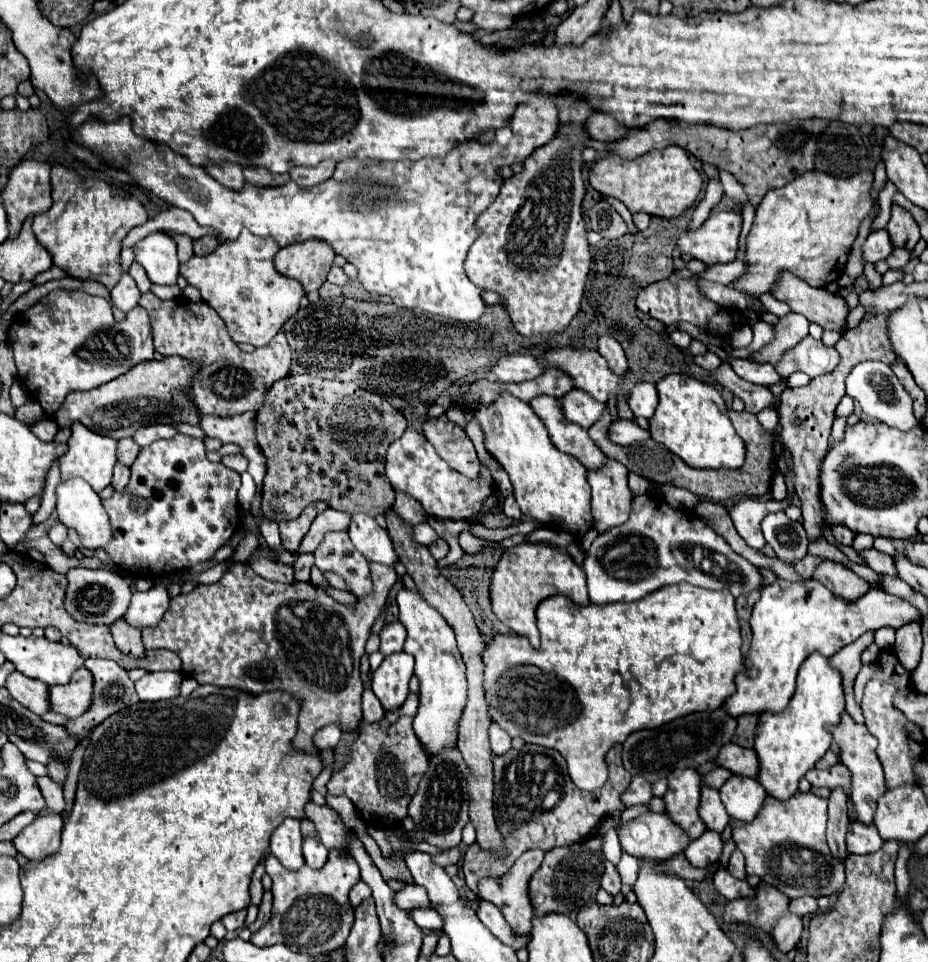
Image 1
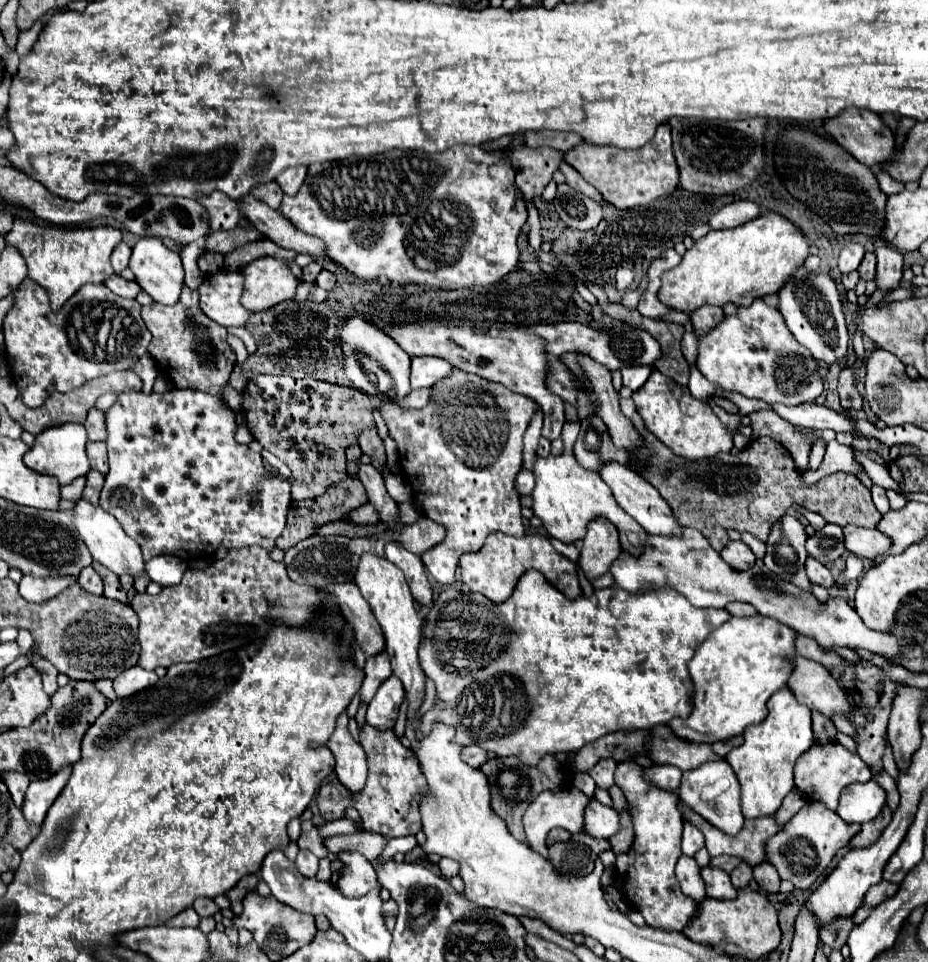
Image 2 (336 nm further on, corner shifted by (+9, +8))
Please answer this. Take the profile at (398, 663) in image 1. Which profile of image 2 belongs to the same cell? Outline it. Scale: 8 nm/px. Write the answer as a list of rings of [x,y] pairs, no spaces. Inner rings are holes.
[[[391,675],[387,681],[383,681],[381,687],[377,689],[375,697],[369,701],[367,723],[377,729],[393,727],[397,721],[397,713],[399,713],[403,695],[405,695],[403,683],[395,675]]]

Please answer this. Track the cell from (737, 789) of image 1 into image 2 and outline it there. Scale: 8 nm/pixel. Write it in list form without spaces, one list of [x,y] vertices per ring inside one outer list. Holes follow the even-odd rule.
[[[711,761],[707,765],[701,765],[699,769],[683,773],[683,781],[677,789],[677,795],[683,805],[699,813],[703,819],[707,819],[711,825],[715,825],[727,835],[737,835],[743,827],[745,819],[741,813],[741,785],[727,761]]]

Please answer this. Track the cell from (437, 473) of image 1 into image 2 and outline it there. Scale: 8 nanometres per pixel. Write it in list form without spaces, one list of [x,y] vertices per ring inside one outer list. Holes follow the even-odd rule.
[[[465,371],[451,373],[451,377],[445,377],[439,381],[439,385],[433,385],[433,389],[435,397],[431,405],[423,409],[403,409],[393,401],[385,401],[381,403],[379,413],[389,427],[389,437],[397,443],[403,475],[413,487],[413,497],[419,501],[423,515],[447,529],[447,537],[421,555],[423,565],[437,583],[451,585],[455,581],[459,557],[463,553],[479,551],[489,533],[501,531],[507,535],[523,537],[515,477],[523,469],[523,435],[539,405],[527,395],[515,393],[505,385]]]

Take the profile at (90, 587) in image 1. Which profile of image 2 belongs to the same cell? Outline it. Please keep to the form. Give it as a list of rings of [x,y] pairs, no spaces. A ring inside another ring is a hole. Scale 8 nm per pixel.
[[[87,567],[87,569],[81,571],[81,575],[79,575],[79,585],[81,585],[85,591],[93,593],[93,595],[103,595],[103,581],[101,581],[101,577],[95,573],[93,567]]]

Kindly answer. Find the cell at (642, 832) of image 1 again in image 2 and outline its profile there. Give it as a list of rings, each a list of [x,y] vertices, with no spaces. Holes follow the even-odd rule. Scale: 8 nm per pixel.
[[[591,803],[585,809],[585,831],[591,837],[611,839],[619,831],[619,813],[601,803]]]

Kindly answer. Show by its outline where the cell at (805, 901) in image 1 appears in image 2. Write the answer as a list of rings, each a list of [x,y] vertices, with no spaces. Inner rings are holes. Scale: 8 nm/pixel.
[[[763,863],[759,867],[753,867],[753,877],[765,893],[779,893],[781,877],[771,863]]]

